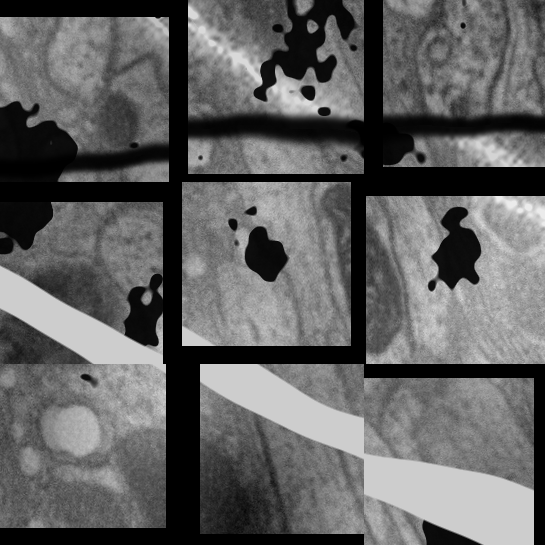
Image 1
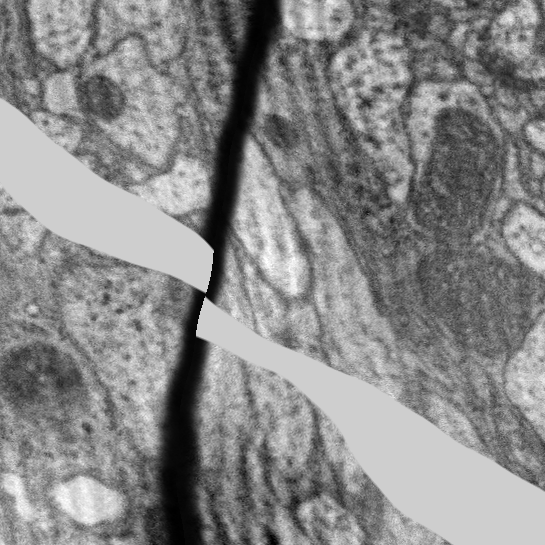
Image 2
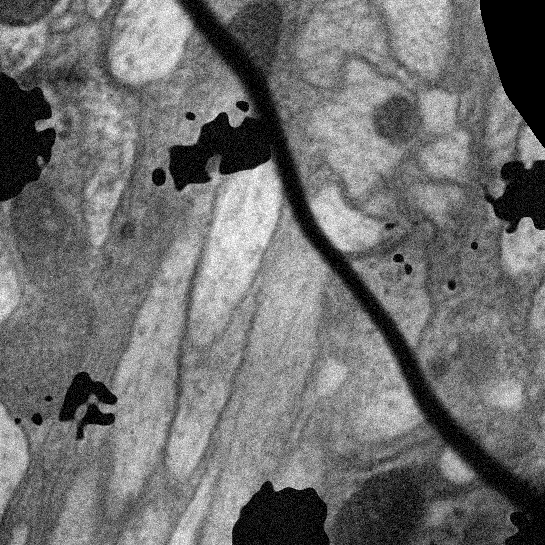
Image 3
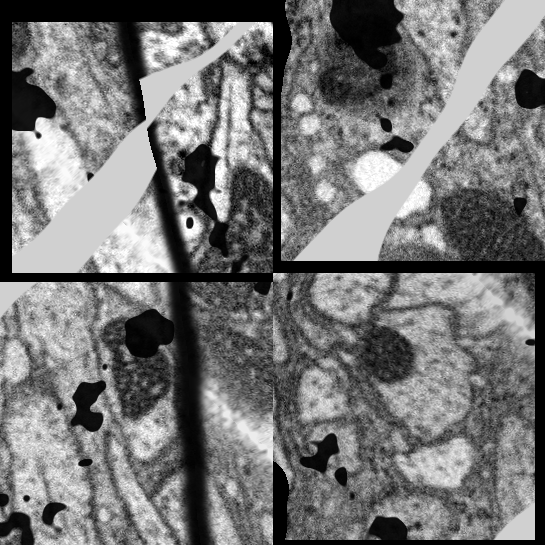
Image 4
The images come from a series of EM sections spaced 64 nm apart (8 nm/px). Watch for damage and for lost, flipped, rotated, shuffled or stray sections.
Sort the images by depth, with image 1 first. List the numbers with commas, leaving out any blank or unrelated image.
1, 4, 2, 3

